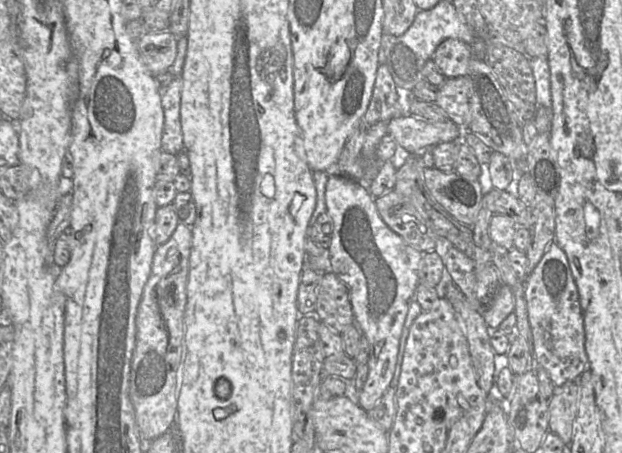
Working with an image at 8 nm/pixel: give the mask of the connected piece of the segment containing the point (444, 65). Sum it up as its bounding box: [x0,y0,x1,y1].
[433,38,473,79]

